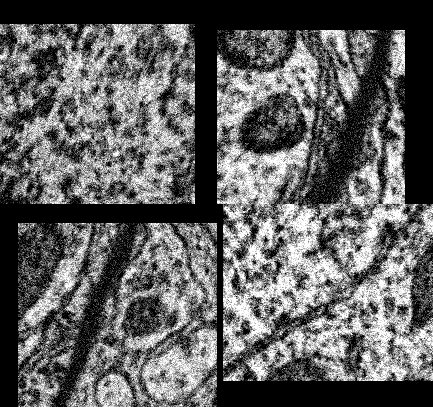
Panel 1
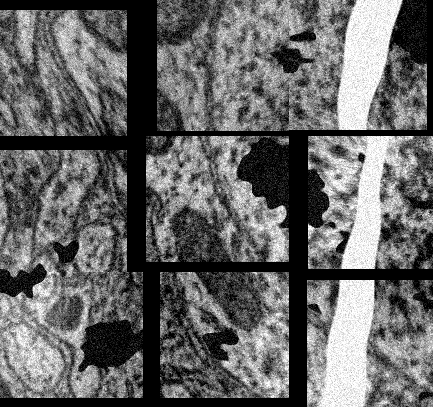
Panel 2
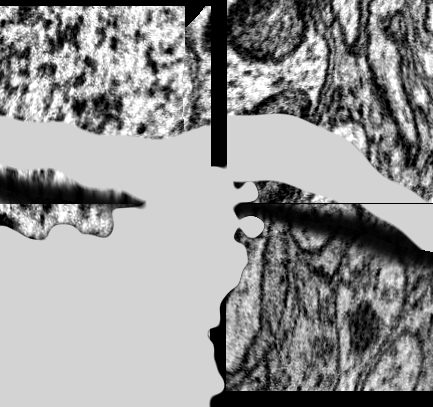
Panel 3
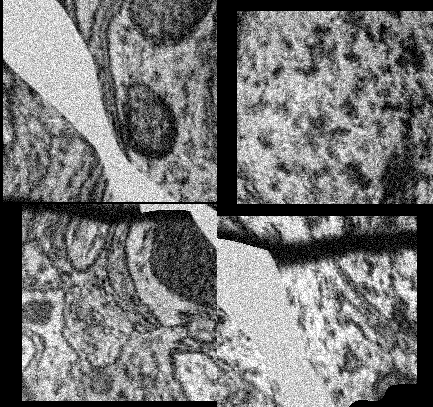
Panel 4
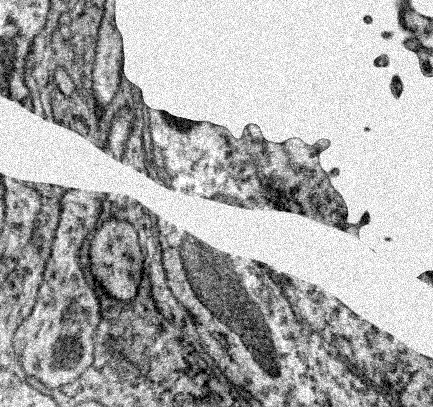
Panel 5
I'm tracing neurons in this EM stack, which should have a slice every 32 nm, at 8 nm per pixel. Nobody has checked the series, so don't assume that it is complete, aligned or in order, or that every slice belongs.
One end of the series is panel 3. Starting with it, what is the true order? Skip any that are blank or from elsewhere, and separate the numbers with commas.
3, 4, 2, 1, 5

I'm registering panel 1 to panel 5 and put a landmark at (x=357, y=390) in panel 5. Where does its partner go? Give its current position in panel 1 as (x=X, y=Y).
(x=318, y=329)

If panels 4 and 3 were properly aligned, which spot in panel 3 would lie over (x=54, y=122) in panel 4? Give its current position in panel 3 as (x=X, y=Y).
(x=352, y=105)

